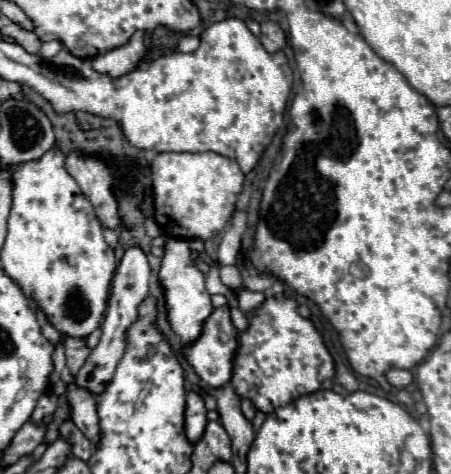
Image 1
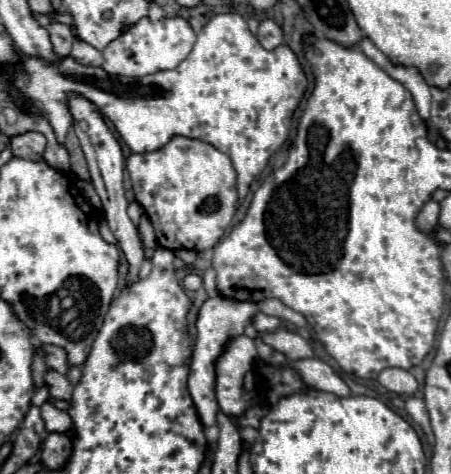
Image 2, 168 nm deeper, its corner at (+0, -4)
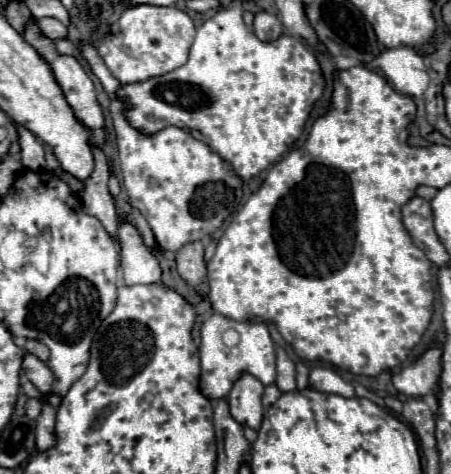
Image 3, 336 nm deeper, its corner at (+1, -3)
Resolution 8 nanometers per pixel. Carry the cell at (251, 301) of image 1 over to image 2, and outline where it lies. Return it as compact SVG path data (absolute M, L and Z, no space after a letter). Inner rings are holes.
M257 314L253 318L253 326L259 330L259 332L275 332L279 326L281 326L281 320L273 318L273 316L265 316L265 314Z

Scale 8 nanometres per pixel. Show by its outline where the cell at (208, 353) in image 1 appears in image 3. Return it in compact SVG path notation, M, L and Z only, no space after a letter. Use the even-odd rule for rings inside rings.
M242 373L228 393L228 405L230 415L246 427L252 427L258 431L258 425L262 423L262 393L264 385L252 377L250 373Z

